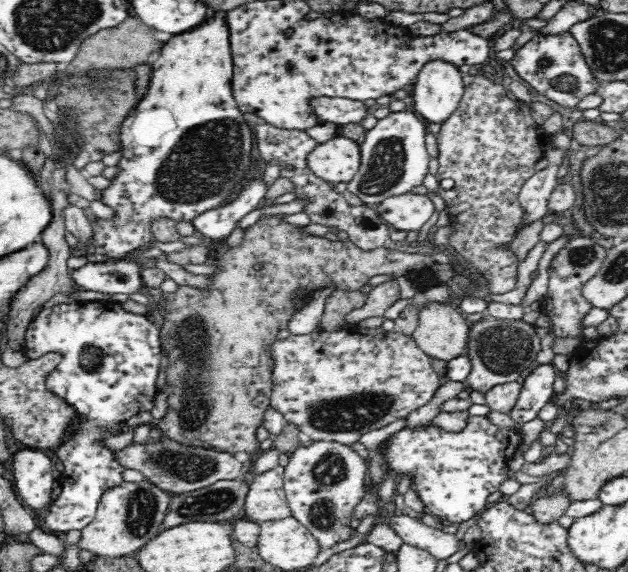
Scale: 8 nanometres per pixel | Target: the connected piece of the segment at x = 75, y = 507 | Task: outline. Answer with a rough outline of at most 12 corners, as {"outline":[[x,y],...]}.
{"outline":[[105,301],[39,310],[22,352],[78,431],[50,533],[82,530],[123,481],[98,445],[154,406],[160,330]]}

